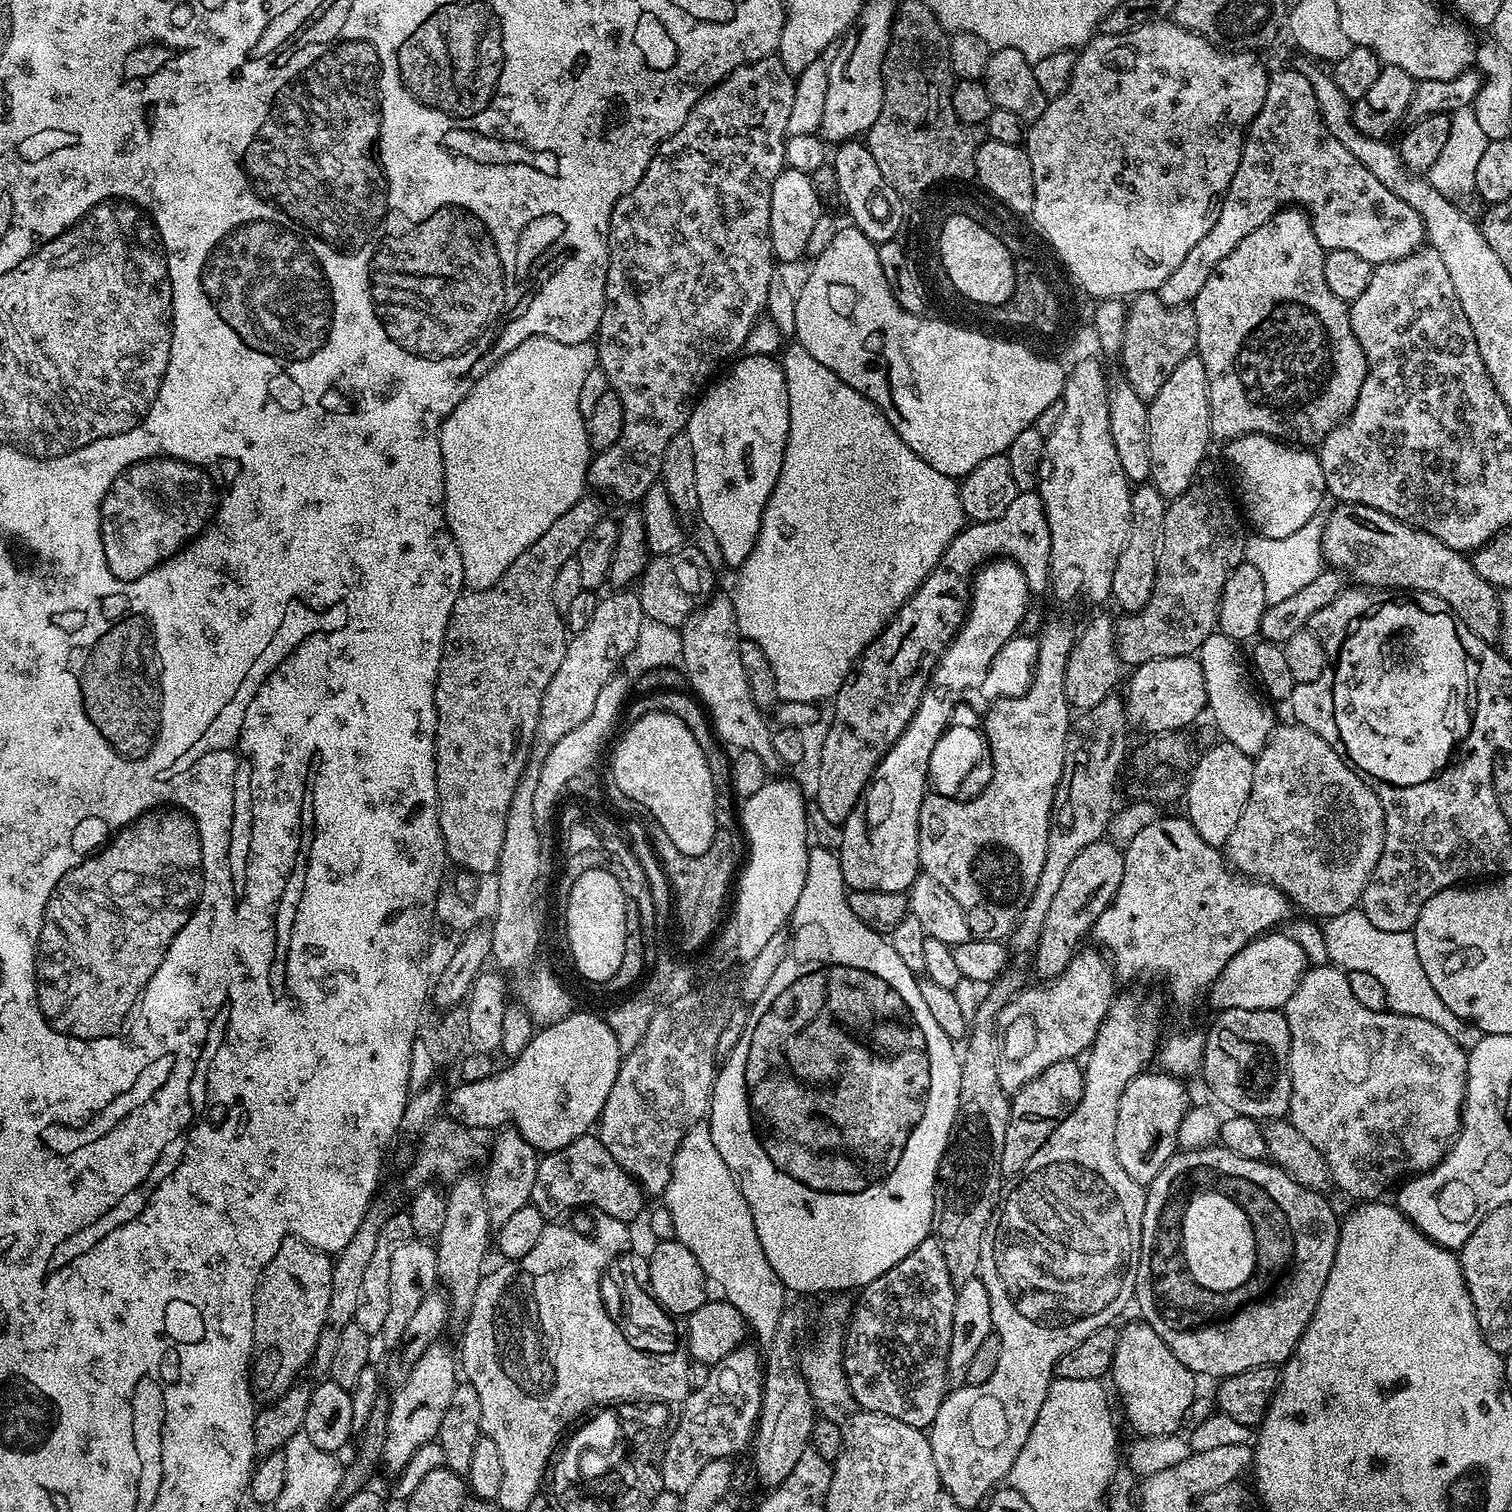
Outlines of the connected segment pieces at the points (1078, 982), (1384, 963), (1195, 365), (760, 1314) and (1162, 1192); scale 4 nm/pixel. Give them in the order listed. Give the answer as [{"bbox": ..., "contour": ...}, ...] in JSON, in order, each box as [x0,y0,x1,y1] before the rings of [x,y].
[{"bbox":[1000,951,1118,1094],"contour":[[[1095,951],[1077,952],[1068,969],[1044,987],[1048,992],[1044,988],[1024,988],[1001,1007],[1000,1081],[1005,1092],[1015,1094],[1026,1082],[1038,1078],[1046,1066],[1076,1060],[1092,1047],[1108,1005],[1118,992],[1118,977],[1109,957],[1103,951]]]},{"bbox":[1322,910,1482,1046],"contour":[[[1359,910],[1327,917],[1322,927],[1329,961],[1347,973],[1366,970],[1366,974],[1374,974],[1374,978],[1386,986],[1386,1002],[1391,1011],[1399,1016],[1421,1016],[1434,1022],[1434,1026],[1446,1030],[1446,1034],[1450,1034],[1461,1046],[1479,1042],[1482,1033],[1473,1024],[1458,1018],[1458,1014],[1454,1014],[1454,1010],[1450,1010],[1450,1006],[1434,994],[1434,986],[1430,986],[1430,978],[1426,978],[1426,970],[1422,970],[1422,962],[1418,962],[1416,937],[1412,932],[1378,930],[1378,926],[1374,926],[1370,918]]]},{"bbox":[1148,354,1212,498],"contour":[[[1193,354],[1174,369],[1166,378],[1162,390],[1148,404],[1150,418],[1150,483],[1166,498],[1181,496],[1201,471],[1200,463],[1208,452],[1208,440],[1212,436],[1210,426],[1210,402],[1206,366],[1199,355]]]},{"bbox":[662,1123,786,1346],"contour":[[[707,1123],[690,1126],[674,1154],[670,1182],[662,1194],[662,1204],[674,1218],[674,1234],[702,1266],[705,1277],[720,1287],[719,1295],[729,1300],[744,1316],[750,1332],[764,1346],[771,1344],[778,1330],[780,1316],[786,1307],[784,1283],[774,1274],[774,1266],[758,1242],[750,1206],[736,1181],[736,1175],[726,1166]]]},{"bbox":[1135,1146,1341,1378],"contour":[[[1223,1146],[1189,1148],[1177,1151],[1162,1166],[1158,1178],[1146,1188],[1146,1210],[1142,1214],[1142,1250],[1140,1265],[1136,1275],[1135,1307],[1140,1307],[1143,1323],[1152,1329],[1174,1350],[1178,1362],[1185,1364],[1197,1377],[1216,1376],[1223,1378],[1242,1374],[1242,1370],[1267,1368],[1283,1365],[1289,1360],[1292,1351],[1298,1346],[1314,1310],[1318,1306],[1318,1298],[1322,1296],[1322,1286],[1326,1286],[1326,1278],[1330,1278],[1330,1266],[1334,1266],[1334,1254],[1338,1250],[1341,1221],[1336,1220],[1336,1212],[1330,1201],[1324,1197],[1323,1191],[1315,1188],[1304,1188],[1290,1174],[1286,1174],[1277,1164],[1267,1159],[1255,1160],[1242,1158],[1242,1154],[1234,1154]]]}]

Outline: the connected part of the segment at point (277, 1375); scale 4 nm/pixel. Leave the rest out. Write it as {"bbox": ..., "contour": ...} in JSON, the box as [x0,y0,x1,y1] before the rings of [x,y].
{"bbox":[250,1236,333,1401],"contour":[[[287,1236],[278,1246],[274,1258],[270,1258],[270,1262],[265,1266],[260,1276],[260,1285],[256,1288],[250,1369],[252,1391],[261,1401],[279,1398],[286,1389],[297,1383],[299,1376],[296,1375],[311,1365],[318,1338],[324,1329],[326,1314],[330,1310],[333,1263],[333,1257],[317,1245],[307,1244],[298,1236]]]}

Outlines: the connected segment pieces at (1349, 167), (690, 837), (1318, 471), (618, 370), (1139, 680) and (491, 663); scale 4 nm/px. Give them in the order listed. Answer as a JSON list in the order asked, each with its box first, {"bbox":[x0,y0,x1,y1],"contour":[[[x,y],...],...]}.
[{"bbox":[1158,66,1425,308],"contour":[[[1292,66],[1286,68],[1285,72],[1273,71],[1269,75],[1266,98],[1248,126],[1238,170],[1234,170],[1234,178],[1230,178],[1230,186],[1224,191],[1214,226],[1210,226],[1208,233],[1198,241],[1198,246],[1191,248],[1178,270],[1174,270],[1174,274],[1170,274],[1170,278],[1166,278],[1158,289],[1166,306],[1179,308],[1191,305],[1206,278],[1210,278],[1214,266],[1218,266],[1218,262],[1222,262],[1222,258],[1226,258],[1226,254],[1230,254],[1230,250],[1234,250],[1234,246],[1238,246],[1250,230],[1258,230],[1262,222],[1289,206],[1299,206],[1308,213],[1314,234],[1325,250],[1354,250],[1354,254],[1366,258],[1366,262],[1373,266],[1406,258],[1425,243],[1424,223],[1419,214],[1406,206],[1402,198],[1386,190],[1386,186],[1382,186],[1382,182],[1378,182],[1378,178],[1374,178],[1374,174],[1370,174],[1370,170],[1366,170],[1366,166],[1362,166],[1362,162],[1358,162],[1358,158],[1354,158],[1354,154],[1350,154],[1330,134],[1319,117],[1310,82]]]},{"bbox":[612,712,716,856],"contour":[[[651,712],[642,714],[642,718],[631,721],[624,733],[619,733],[620,741],[612,752],[612,780],[616,783],[620,796],[634,801],[651,819],[666,830],[666,838],[682,850],[682,854],[697,856],[706,854],[716,837],[715,788],[714,778],[710,774],[706,755],[701,746],[690,734],[690,726],[669,712]]]},{"bbox":[1223,432,1326,538],"contour":[[[1257,432],[1233,436],[1223,448],[1229,466],[1236,471],[1236,476],[1248,495],[1244,500],[1245,509],[1243,508],[1247,523],[1252,523],[1259,535],[1286,538],[1294,534],[1294,530],[1306,526],[1306,522],[1310,522],[1310,518],[1321,511],[1320,503],[1326,500],[1326,489],[1320,457],[1315,451]]]},{"bbox":[588,58,795,502],"contour":[[[778,58],[755,60],[753,64],[743,64],[741,68],[736,68],[692,107],[686,122],[675,134],[660,143],[660,150],[654,154],[638,186],[634,186],[634,190],[626,193],[614,206],[608,227],[608,273],[604,287],[606,303],[598,329],[598,366],[606,374],[609,389],[616,392],[622,402],[624,425],[622,434],[618,434],[618,442],[614,442],[614,446],[610,446],[605,452],[596,452],[588,466],[588,484],[596,487],[597,489],[593,489],[597,493],[609,492],[616,500],[639,502],[644,499],[646,490],[650,490],[650,486],[660,480],[662,454],[666,454],[666,446],[670,446],[672,439],[687,429],[692,406],[705,385],[713,379],[712,371],[723,360],[731,361],[737,355],[735,352],[747,345],[750,330],[767,309],[767,292],[770,290],[770,276],[774,265],[770,242],[770,194],[774,178],[778,178],[778,174],[786,166],[784,141],[788,136],[787,123],[793,109],[795,86],[795,79],[784,69]]]},{"bbox":[1122,655,1208,734],"contour":[[[1195,655],[1191,656],[1158,656],[1155,660],[1146,662],[1145,664],[1137,664],[1131,669],[1132,677],[1128,680],[1128,693],[1123,693],[1122,699],[1124,701],[1124,713],[1128,716],[1129,725],[1133,729],[1141,728],[1144,734],[1163,734],[1173,730],[1187,729],[1187,724],[1192,724],[1200,715],[1205,715],[1208,706],[1208,695],[1206,694],[1206,686],[1202,678],[1202,666],[1199,659]]]},{"bbox":[436,494,605,874],"contour":[[[596,494],[581,496],[578,502],[574,502],[574,506],[570,506],[570,510],[566,510],[566,514],[561,514],[546,529],[546,534],[542,534],[542,538],[538,538],[538,542],[534,542],[534,546],[530,546],[522,554],[518,554],[518,558],[514,558],[510,570],[506,570],[506,574],[502,574],[502,578],[498,578],[498,582],[494,582],[494,586],[461,591],[460,597],[454,602],[454,610],[450,614],[444,635],[440,669],[436,675],[436,808],[440,812],[440,829],[442,830],[447,859],[451,863],[453,860],[457,864],[453,864],[457,869],[469,868],[472,872],[492,874],[495,873],[496,863],[500,861],[502,838],[506,834],[506,818],[510,810],[510,802],[514,798],[514,790],[518,786],[525,768],[530,763],[530,749],[536,739],[536,727],[538,726],[542,698],[550,686],[550,678],[554,678],[554,674],[558,674],[558,666],[562,666],[562,658],[566,658],[570,639],[570,633],[564,626],[563,615],[554,606],[554,578],[558,578],[558,570],[562,570],[564,563],[573,560],[578,546],[582,546],[582,542],[586,542],[590,530],[594,530],[594,526],[598,526],[598,522],[605,519],[604,504],[599,499],[603,500]]]}]

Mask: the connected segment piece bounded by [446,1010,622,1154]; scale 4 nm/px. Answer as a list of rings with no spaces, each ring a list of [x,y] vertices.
[[[573,1010],[562,1022],[562,1028],[568,1033],[560,1037],[559,1025],[545,1025],[518,1055],[511,1057],[505,1068],[503,1065],[490,1078],[482,1078],[482,1082],[457,1083],[457,1088],[453,1092],[451,1089],[446,1096],[447,1115],[469,1130],[499,1130],[511,1126],[540,1154],[562,1150],[562,1146],[570,1146],[570,1142],[589,1135],[606,1106],[606,1098],[610,1098],[614,1078],[618,1078],[622,1049],[603,1015],[595,1016],[592,1012]]]

